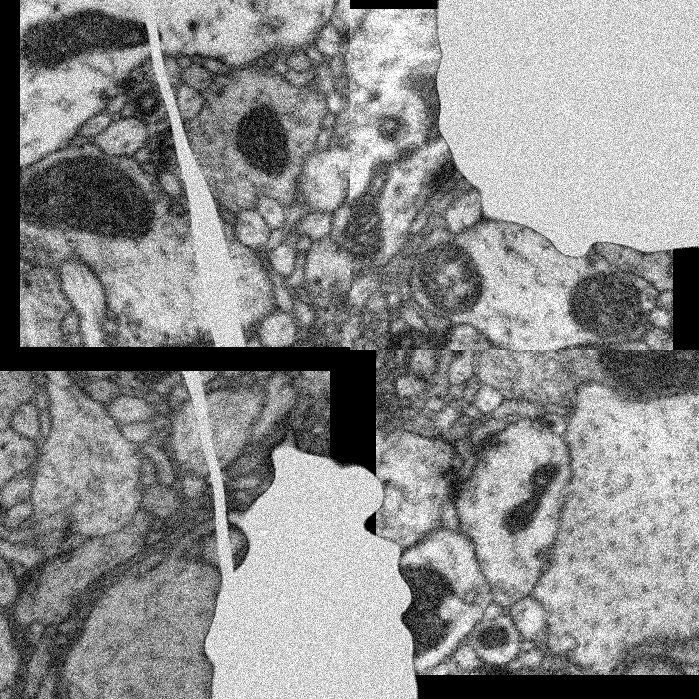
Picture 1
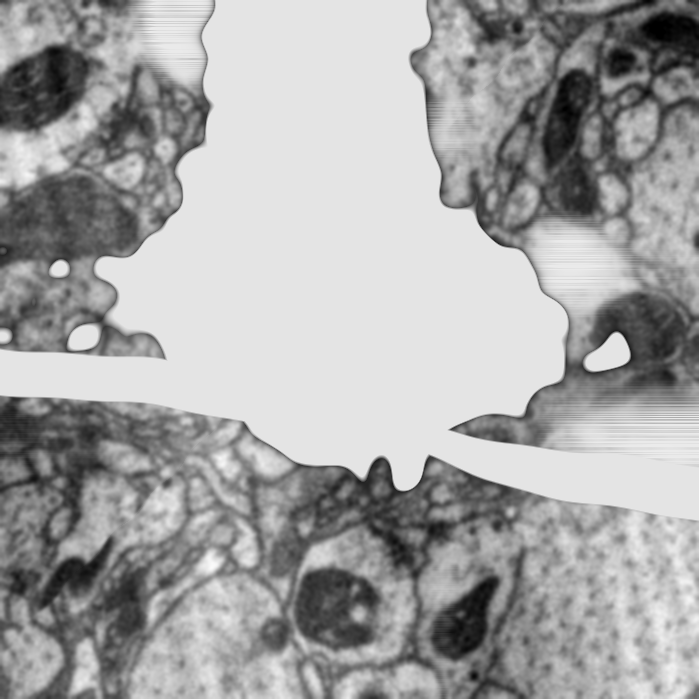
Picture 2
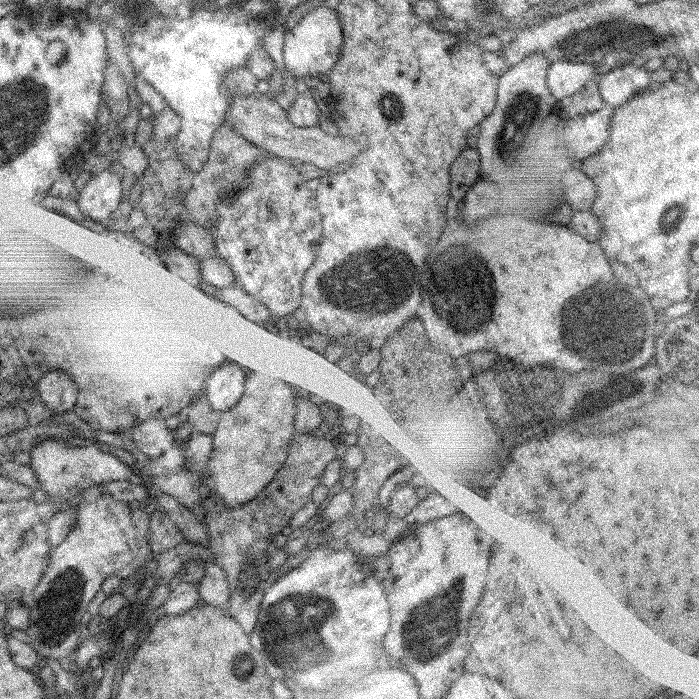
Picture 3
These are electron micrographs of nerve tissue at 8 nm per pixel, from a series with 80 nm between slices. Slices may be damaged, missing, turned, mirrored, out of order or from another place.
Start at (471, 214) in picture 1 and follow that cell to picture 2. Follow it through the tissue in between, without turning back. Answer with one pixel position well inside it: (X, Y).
(522, 205)

